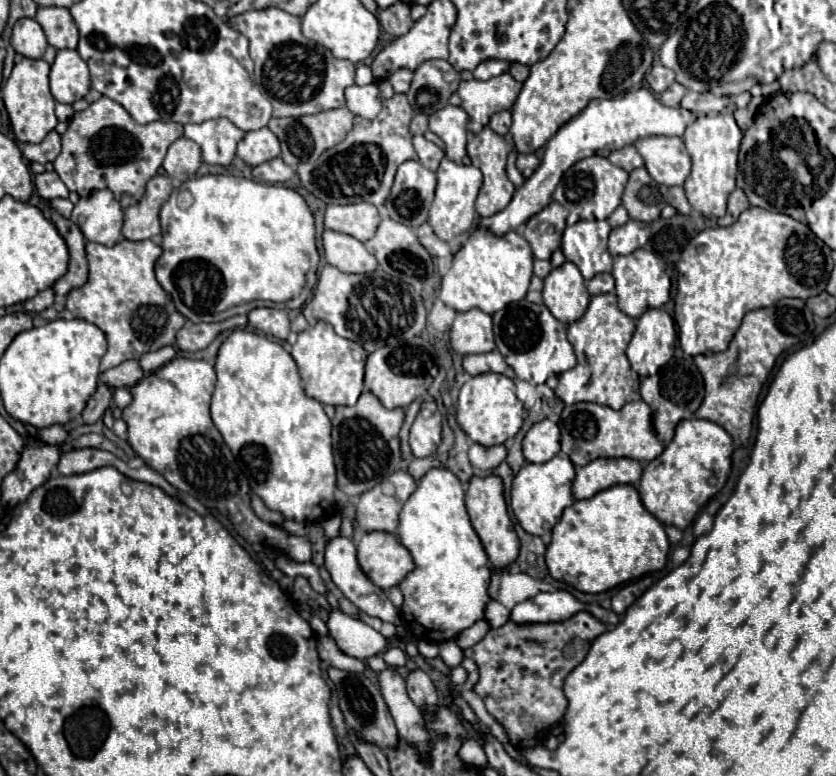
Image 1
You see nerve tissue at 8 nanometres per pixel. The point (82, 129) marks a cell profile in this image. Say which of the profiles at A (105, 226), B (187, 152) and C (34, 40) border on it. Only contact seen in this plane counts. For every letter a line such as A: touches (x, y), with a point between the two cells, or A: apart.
A: touches (110, 191)
B: touches (168, 148)
C: apart

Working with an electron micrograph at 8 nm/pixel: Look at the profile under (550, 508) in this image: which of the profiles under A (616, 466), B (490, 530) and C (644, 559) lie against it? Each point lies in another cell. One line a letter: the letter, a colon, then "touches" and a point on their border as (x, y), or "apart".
A: touches (571, 484)
B: touches (509, 509)
C: touches (562, 514)

